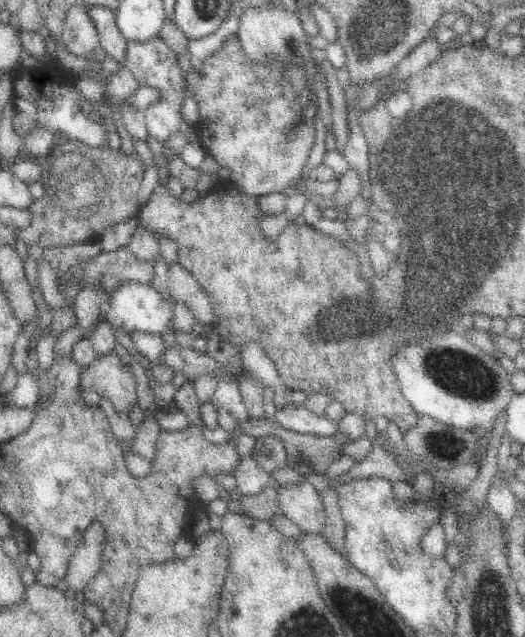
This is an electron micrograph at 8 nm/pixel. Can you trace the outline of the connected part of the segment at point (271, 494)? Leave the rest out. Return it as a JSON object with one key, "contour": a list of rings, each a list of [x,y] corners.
{"contour":[[[277,477],[253,498],[241,496],[237,513],[256,519],[257,521],[269,522],[273,516],[279,515],[277,507],[276,491],[283,484]]]}

